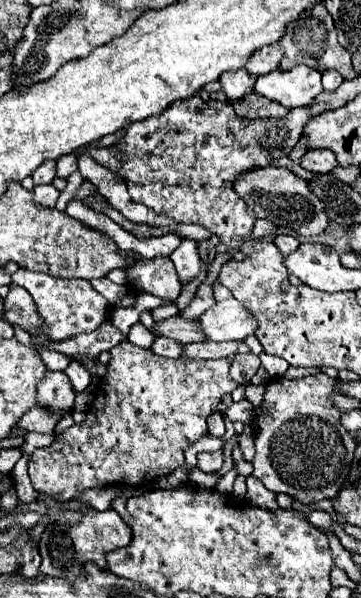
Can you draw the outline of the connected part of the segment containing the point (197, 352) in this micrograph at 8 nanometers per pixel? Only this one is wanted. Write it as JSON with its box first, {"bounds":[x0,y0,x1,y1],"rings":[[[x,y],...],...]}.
{"bounds":[182,343,238,359],"rings":[[[190,343],[182,347],[182,357],[186,359],[220,359],[220,357],[232,357],[238,351],[238,343]]]}

